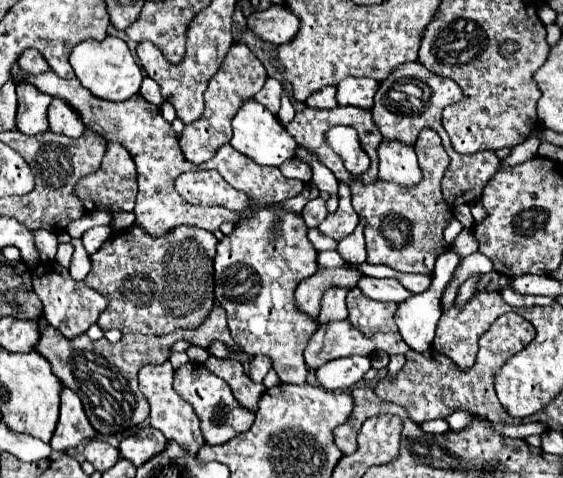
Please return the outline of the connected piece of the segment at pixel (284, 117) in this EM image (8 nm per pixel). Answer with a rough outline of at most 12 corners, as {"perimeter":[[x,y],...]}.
{"perimeter":[[283,89],[281,109],[277,113],[281,125],[295,115],[291,93]]}

